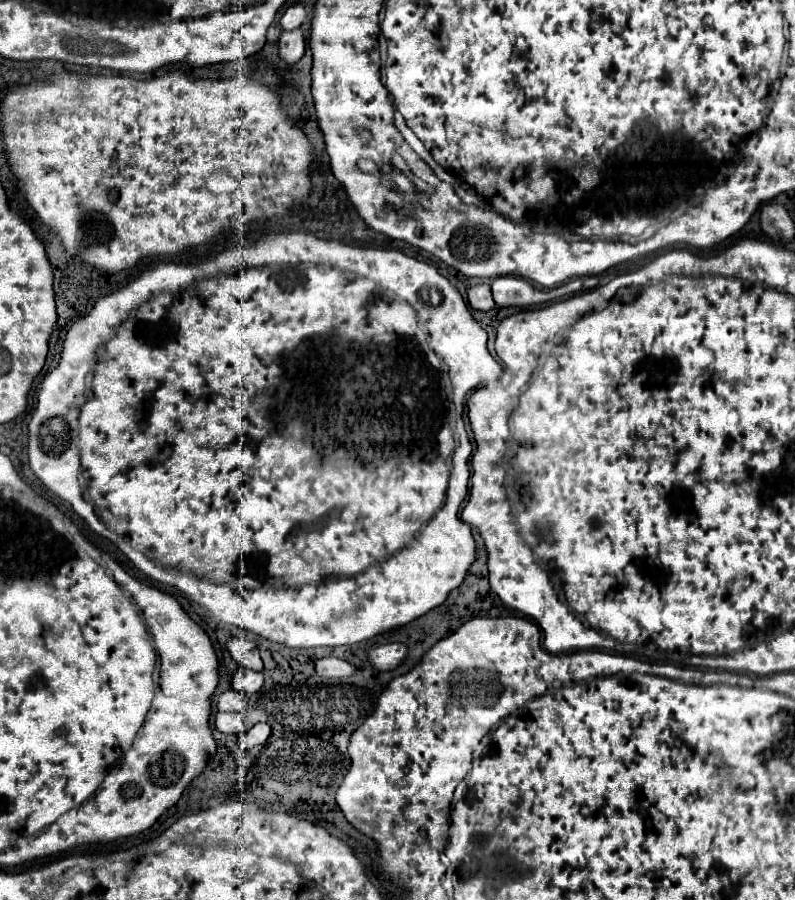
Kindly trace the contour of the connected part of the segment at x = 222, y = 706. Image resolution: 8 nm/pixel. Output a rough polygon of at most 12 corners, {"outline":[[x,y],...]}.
{"outline":[[237,690],[217,696],[221,712],[245,712],[247,702]]}

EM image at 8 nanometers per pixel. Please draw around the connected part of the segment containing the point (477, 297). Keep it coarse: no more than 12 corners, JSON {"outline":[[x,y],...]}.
{"outline":[[479,284],[467,290],[473,310],[495,308],[491,286]]}

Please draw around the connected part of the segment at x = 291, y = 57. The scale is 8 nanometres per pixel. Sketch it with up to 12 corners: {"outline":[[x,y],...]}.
{"outline":[[283,32],[279,56],[295,64],[305,54],[303,32]]}

